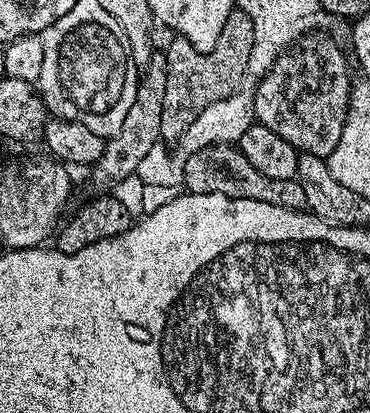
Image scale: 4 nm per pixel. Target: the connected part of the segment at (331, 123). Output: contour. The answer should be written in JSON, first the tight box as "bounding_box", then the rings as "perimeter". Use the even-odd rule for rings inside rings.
{"bounding_box":[253,34,353,158],"perimeter":[[[310,34],[295,41],[278,55],[271,70],[256,81],[253,115],[256,123],[275,130],[279,138],[287,138],[298,153],[306,152],[328,158],[339,146],[343,122],[347,122],[349,95],[353,80],[349,76],[351,60],[329,34]]]}

